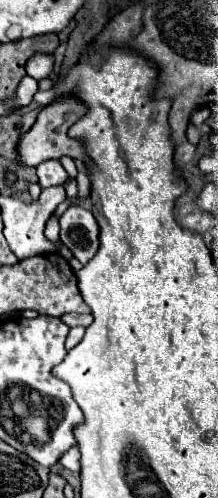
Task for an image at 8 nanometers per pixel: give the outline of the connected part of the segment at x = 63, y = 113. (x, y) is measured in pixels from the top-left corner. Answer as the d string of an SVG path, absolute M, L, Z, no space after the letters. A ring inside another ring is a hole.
M62 98L60 102L54 102L46 108L42 108L42 112L38 114L38 120L34 122L34 126L24 132L18 140L18 160L16 164L18 166L38 166L40 162L46 162L46 160L52 160L52 158L62 158L62 156L70 156L72 160L82 160L84 162L84 146L78 142L78 140L70 140L66 130L70 128L72 122L76 122L80 116L84 116L86 108L82 108L82 102L78 104L76 100L72 98Z

